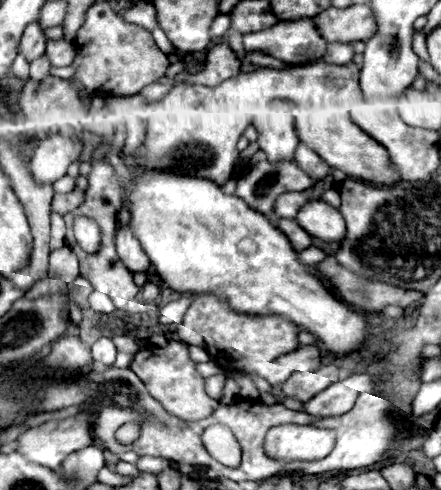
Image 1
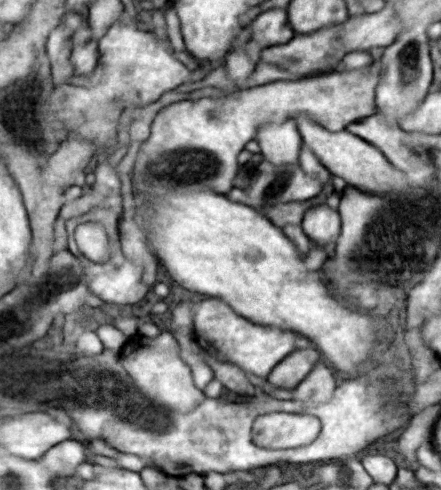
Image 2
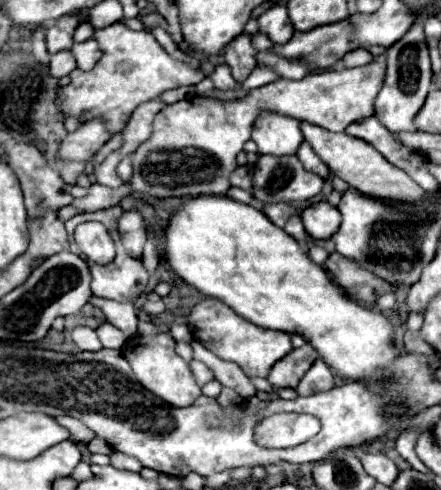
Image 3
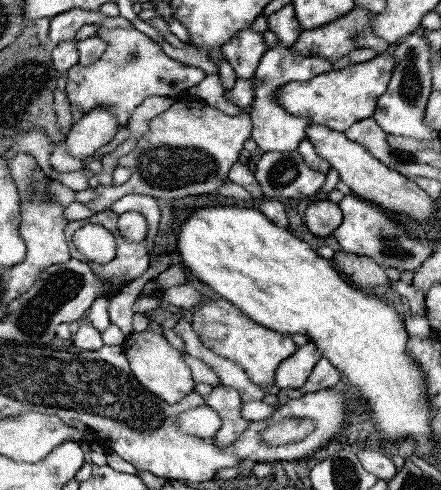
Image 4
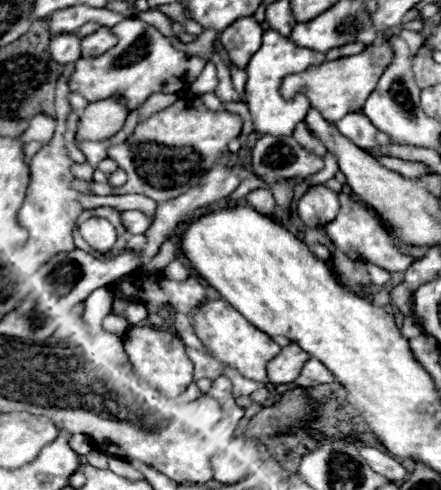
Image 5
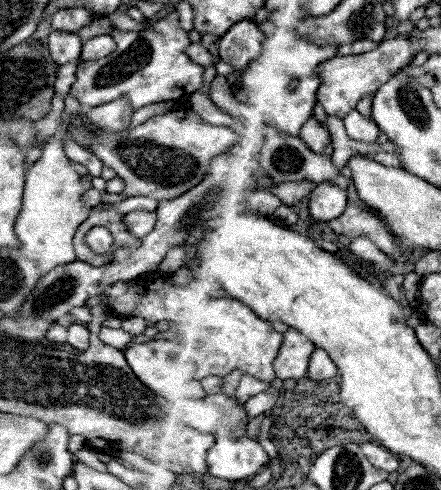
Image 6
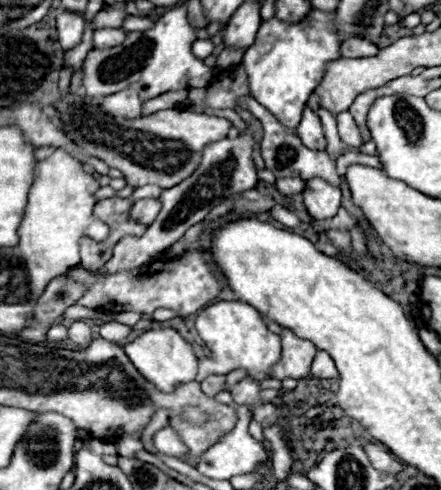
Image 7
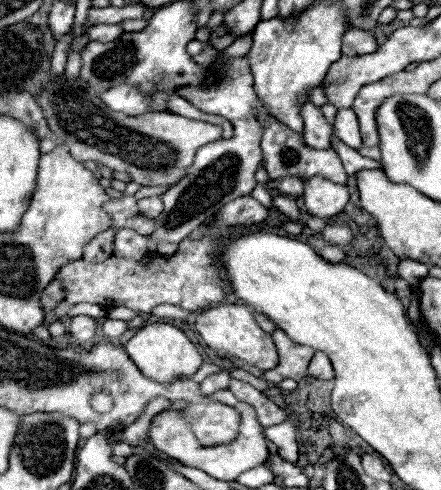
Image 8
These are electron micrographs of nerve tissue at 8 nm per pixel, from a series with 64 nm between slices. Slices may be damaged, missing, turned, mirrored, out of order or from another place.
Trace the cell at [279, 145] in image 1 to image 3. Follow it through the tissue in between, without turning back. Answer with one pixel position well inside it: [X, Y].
[280, 136]

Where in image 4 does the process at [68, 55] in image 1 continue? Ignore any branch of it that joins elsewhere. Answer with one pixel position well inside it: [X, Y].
[89, 50]

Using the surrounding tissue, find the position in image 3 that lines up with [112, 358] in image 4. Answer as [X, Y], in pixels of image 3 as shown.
[112, 357]

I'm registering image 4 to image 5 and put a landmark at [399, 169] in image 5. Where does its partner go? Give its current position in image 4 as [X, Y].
[400, 172]

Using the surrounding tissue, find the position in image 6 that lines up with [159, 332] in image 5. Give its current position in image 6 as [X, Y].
[160, 346]

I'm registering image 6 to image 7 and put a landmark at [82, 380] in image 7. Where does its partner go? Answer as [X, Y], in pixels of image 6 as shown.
[81, 385]

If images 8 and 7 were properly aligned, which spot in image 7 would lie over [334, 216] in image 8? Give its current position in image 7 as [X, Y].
[330, 212]

